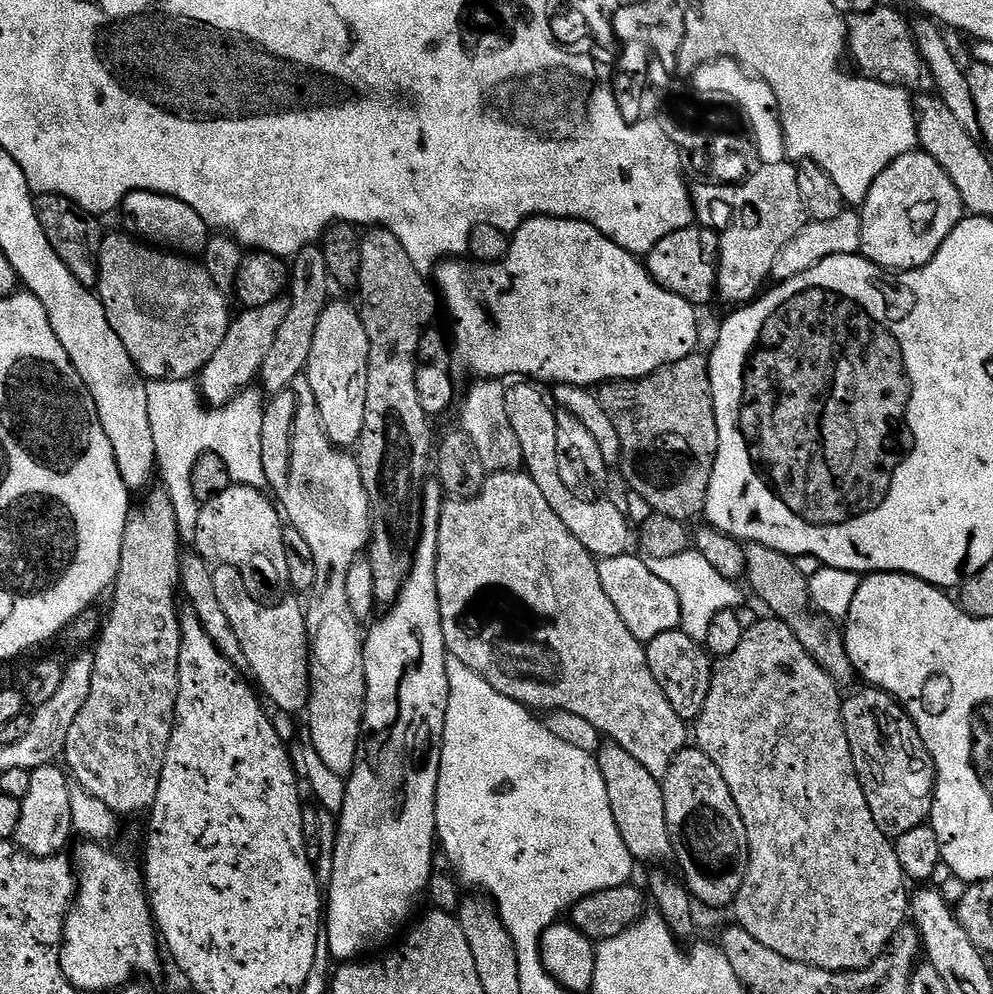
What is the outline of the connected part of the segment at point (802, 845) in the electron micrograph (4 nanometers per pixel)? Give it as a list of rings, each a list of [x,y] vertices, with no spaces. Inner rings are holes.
[[[767,619],[760,620],[757,624],[749,623],[734,654],[726,654],[715,661],[706,706],[702,706],[702,714],[694,722],[695,747],[701,748],[710,762],[714,762],[718,770],[722,770],[722,778],[726,778],[726,786],[730,786],[734,806],[738,806],[738,814],[742,814],[742,822],[746,826],[750,866],[746,870],[746,882],[742,882],[742,890],[738,890],[736,895],[735,923],[754,934],[754,938],[758,938],[762,946],[774,950],[774,954],[782,954],[782,958],[831,972],[860,972],[869,968],[888,949],[888,943],[897,930],[905,927],[910,916],[909,885],[902,865],[898,863],[895,843],[889,836],[882,834],[882,830],[878,830],[878,822],[874,822],[874,814],[870,814],[870,806],[866,802],[866,794],[862,790],[854,758],[850,754],[850,742],[846,738],[841,689],[836,687],[830,674],[826,674],[826,670],[822,670],[822,666],[818,666],[818,662],[814,662],[814,658],[806,654],[802,642],[798,642],[794,630],[790,630],[786,621]]]

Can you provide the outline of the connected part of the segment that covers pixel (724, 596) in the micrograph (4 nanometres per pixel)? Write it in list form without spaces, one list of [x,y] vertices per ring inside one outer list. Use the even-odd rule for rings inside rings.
[[[689,550],[678,554],[678,558],[650,558],[643,557],[646,566],[662,578],[662,582],[667,582],[674,586],[678,594],[678,606],[680,607],[679,631],[684,632],[690,638],[703,642],[706,638],[706,630],[710,630],[710,622],[714,622],[714,614],[719,612],[730,612],[739,609],[740,604],[740,584],[722,578],[706,558],[695,550]]]

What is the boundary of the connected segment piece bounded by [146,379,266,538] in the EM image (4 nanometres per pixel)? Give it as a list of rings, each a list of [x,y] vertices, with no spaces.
[[[191,379],[154,380],[148,384],[146,403],[150,406],[150,430],[154,430],[158,480],[174,506],[174,518],[181,537],[192,538],[196,534],[197,513],[194,508],[192,512],[194,501],[190,478],[195,463],[205,452],[222,458],[232,484],[265,487],[262,422],[266,400],[259,391],[252,391],[245,390],[229,404],[214,408],[206,406],[199,387]]]

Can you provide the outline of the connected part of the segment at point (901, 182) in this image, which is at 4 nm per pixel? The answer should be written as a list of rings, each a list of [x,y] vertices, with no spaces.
[[[915,150],[902,154],[870,186],[870,194],[864,199],[859,209],[862,222],[862,246],[859,255],[869,260],[871,264],[878,264],[885,270],[911,270],[926,266],[934,258],[936,251],[946,242],[948,235],[965,219],[966,209],[957,187],[950,180],[950,174],[930,158],[922,150]]]

